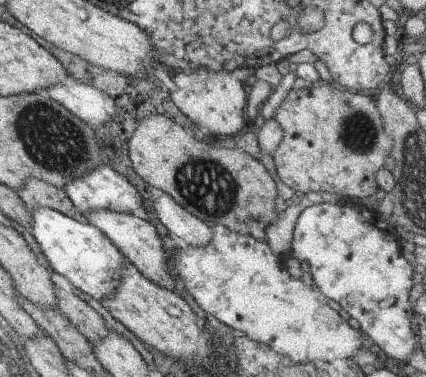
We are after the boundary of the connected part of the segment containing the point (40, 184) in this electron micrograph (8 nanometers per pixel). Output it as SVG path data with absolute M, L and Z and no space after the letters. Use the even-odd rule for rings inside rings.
M27 178L25 186L20 188L17 193L31 212L37 208L51 208L69 218L74 218L77 222L89 224L89 220L73 206L73 202L69 200L67 193L62 188L55 188L37 178Z

